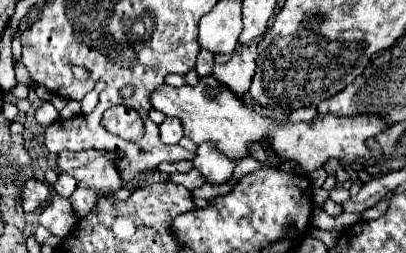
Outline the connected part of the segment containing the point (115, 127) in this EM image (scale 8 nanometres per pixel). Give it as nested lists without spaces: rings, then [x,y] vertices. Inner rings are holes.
[[[113,106],[109,108],[103,118],[103,128],[123,140],[129,140],[129,142],[137,142],[141,140],[141,136],[145,134],[145,128],[143,128],[143,120],[139,114],[135,114],[135,110],[131,106]]]

